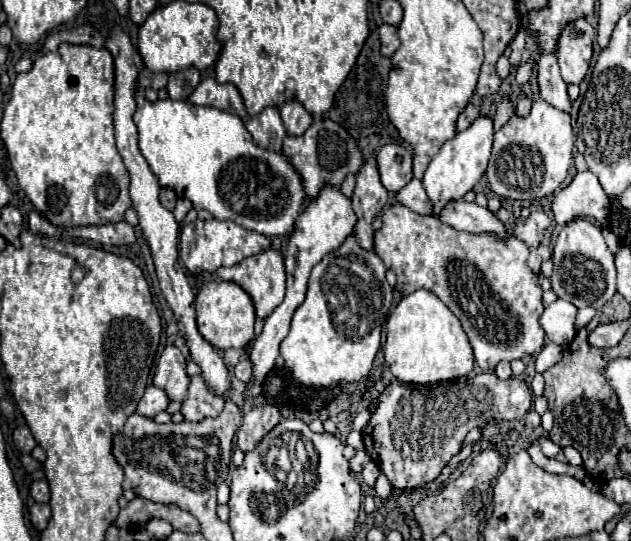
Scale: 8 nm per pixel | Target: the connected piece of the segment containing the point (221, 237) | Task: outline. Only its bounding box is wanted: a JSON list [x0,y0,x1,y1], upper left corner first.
[180,218,274,276]

